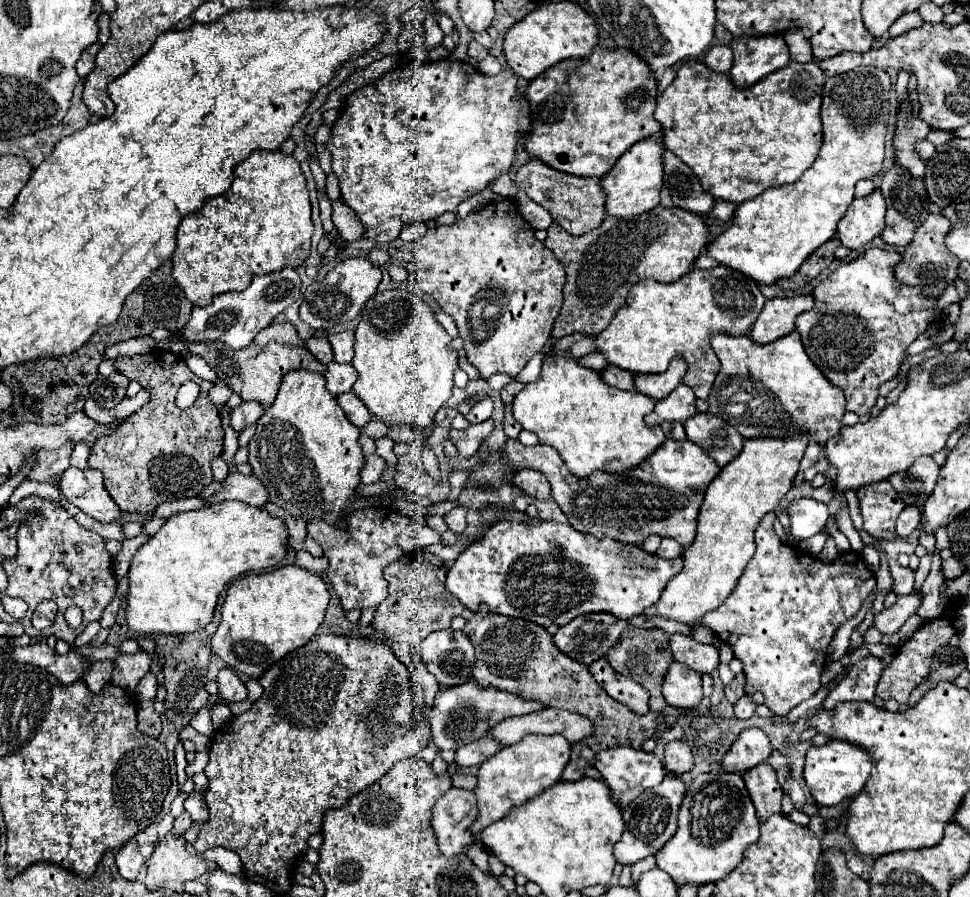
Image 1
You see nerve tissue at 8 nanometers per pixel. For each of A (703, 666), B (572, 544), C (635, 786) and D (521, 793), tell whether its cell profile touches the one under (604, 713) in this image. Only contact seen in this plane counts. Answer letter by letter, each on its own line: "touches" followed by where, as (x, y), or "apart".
A: apart
B: touches (519, 617)
C: touches (614, 747)
D: touches (566, 762)

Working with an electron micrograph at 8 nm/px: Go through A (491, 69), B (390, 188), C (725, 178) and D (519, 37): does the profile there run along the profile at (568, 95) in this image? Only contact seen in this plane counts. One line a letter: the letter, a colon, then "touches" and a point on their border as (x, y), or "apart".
A: apart
B: touches (529, 115)
C: touches (654, 112)
D: touches (542, 72)

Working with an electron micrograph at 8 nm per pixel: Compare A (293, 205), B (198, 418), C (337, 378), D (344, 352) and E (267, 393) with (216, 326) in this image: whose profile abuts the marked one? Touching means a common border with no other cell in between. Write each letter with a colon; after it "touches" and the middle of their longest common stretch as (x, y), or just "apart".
A: touches (245, 287)
B: apart
C: apart
D: apart
E: touches (224, 342)

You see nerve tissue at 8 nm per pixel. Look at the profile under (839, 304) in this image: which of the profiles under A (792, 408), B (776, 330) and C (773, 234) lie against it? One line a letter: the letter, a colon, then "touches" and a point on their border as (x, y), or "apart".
A: touches (821, 371)
B: touches (805, 311)
C: apart

